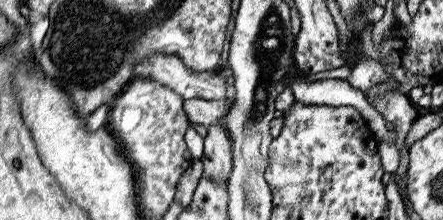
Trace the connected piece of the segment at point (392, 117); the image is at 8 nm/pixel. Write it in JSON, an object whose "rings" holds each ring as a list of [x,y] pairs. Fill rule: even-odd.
{"rings":[[[386,94],[382,102],[378,102],[374,106],[386,122],[394,124],[394,132],[396,132],[396,146],[398,150],[404,154],[408,154],[408,146],[404,146],[404,140],[408,136],[410,126],[418,120],[418,116],[422,116],[422,110],[404,94]]]}

